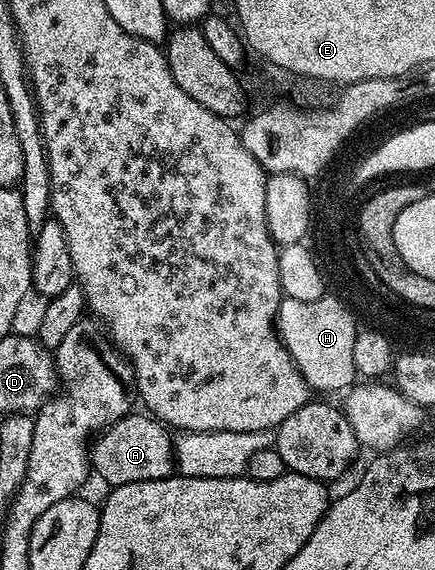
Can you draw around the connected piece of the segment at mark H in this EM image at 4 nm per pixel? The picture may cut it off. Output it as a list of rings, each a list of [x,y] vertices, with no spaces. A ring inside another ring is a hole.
[[[320,295],[315,301],[282,298],[277,310],[276,325],[282,345],[314,392],[345,393],[358,382],[359,376],[355,369],[355,337],[359,325],[351,321],[351,313],[341,310],[332,301],[332,295]]]

